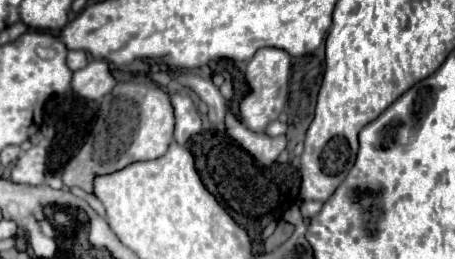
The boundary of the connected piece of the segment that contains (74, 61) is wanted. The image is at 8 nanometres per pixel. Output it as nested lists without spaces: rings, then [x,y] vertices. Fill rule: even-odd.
[[[69,50],[69,54],[67,54],[67,66],[73,72],[85,68],[85,64],[87,64],[87,54],[85,52],[81,52],[81,50]]]

